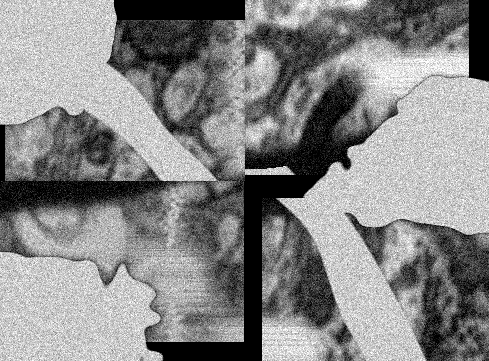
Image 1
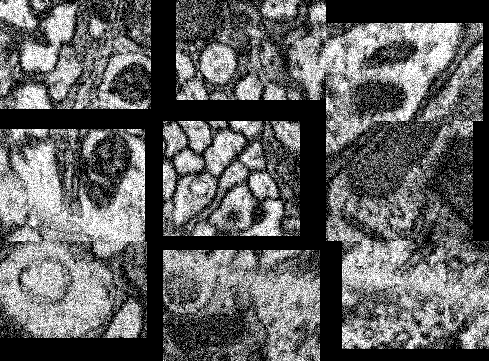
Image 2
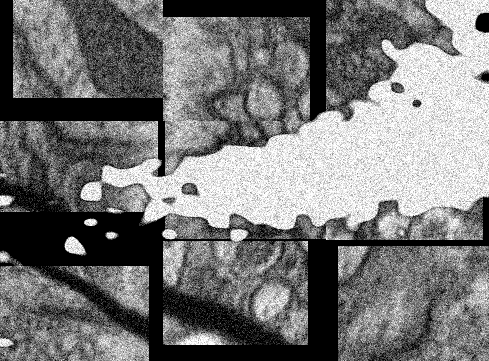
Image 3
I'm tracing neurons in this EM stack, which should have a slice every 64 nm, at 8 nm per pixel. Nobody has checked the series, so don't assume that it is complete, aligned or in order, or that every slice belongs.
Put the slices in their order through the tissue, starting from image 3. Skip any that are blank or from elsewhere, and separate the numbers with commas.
3, 2, 1

